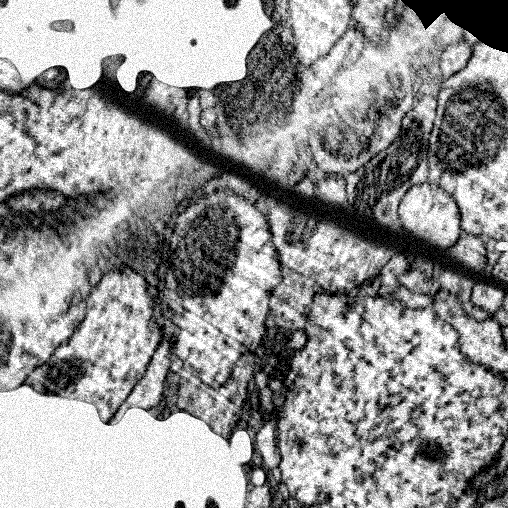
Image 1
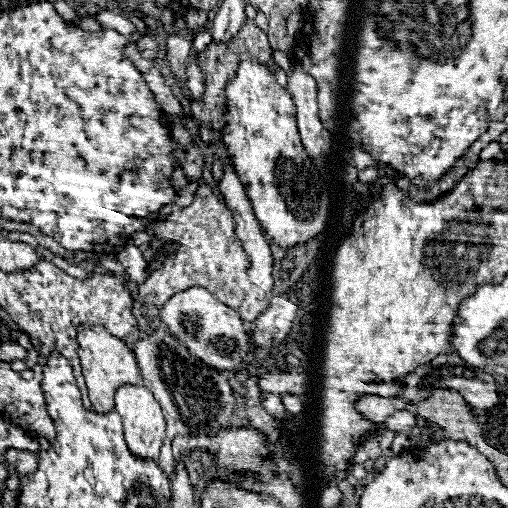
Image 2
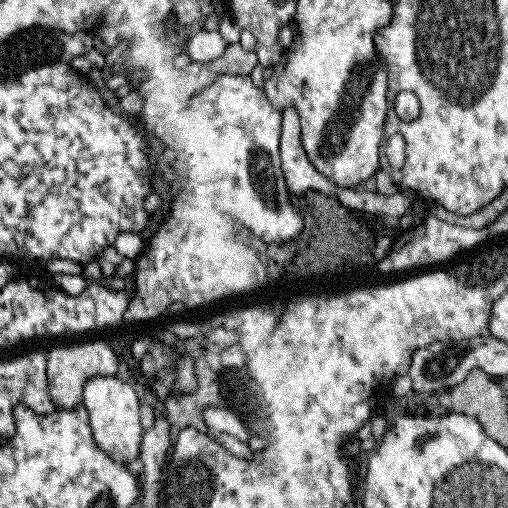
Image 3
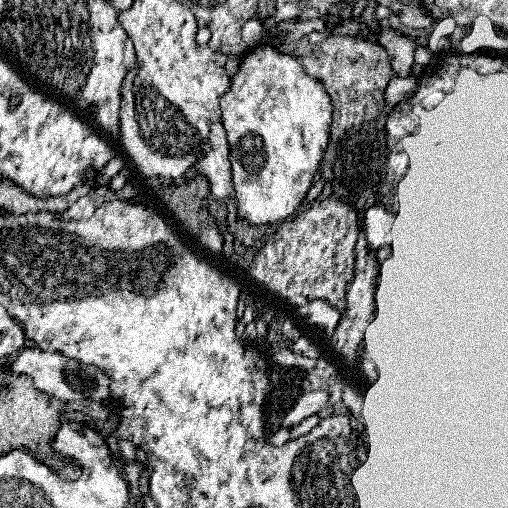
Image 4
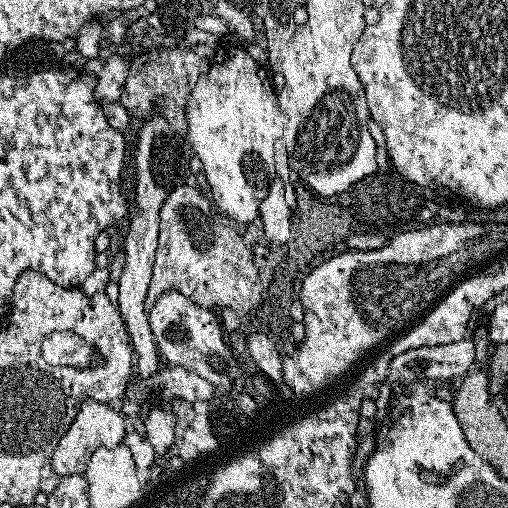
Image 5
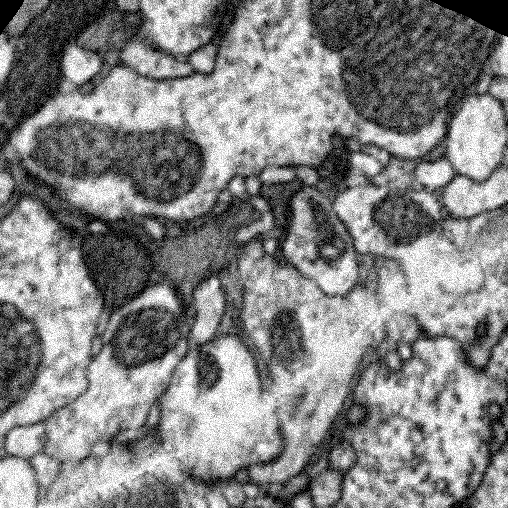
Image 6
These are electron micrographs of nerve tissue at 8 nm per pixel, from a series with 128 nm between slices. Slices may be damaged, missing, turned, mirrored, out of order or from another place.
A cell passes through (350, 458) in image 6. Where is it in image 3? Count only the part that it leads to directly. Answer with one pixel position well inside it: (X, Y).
(132, 104)

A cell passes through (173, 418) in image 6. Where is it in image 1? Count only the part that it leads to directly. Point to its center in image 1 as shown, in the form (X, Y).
(219, 271)

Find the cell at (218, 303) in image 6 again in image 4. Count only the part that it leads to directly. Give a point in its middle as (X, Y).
(215, 169)

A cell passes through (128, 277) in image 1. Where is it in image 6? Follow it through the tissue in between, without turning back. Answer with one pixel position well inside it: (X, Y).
(144, 341)

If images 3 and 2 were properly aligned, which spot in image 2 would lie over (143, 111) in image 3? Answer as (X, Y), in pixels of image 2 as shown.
(149, 65)

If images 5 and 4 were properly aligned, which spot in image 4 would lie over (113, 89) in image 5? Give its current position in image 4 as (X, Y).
(409, 76)

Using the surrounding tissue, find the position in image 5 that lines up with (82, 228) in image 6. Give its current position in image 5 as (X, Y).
(443, 213)

